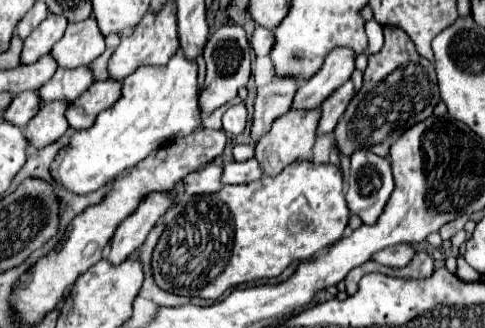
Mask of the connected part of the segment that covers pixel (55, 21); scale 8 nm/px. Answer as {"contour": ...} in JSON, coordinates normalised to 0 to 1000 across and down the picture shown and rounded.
{"contour":[[[97,49],[47,128],[43,195],[68,195],[85,171],[101,165],[105,146],[130,116],[138,61],[130,49]]]}

